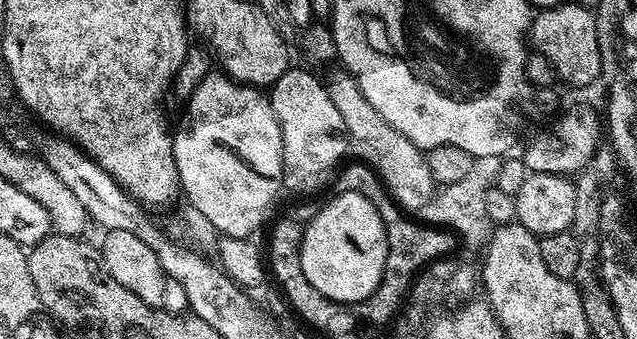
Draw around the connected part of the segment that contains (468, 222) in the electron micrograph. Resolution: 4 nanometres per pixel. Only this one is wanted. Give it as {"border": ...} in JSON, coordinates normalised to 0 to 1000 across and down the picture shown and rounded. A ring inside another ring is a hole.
{"border":[[[780,460],[746,466],[738,507],[732,510],[725,531],[713,537],[711,546],[691,552],[669,608],[656,614],[655,637],[677,667],[711,678],[719,699],[721,693],[725,699],[732,737],[747,749],[758,743],[772,684],[772,661],[763,631],[763,617],[758,614],[757,581],[760,558],[776,546],[783,493],[785,478]]]}

